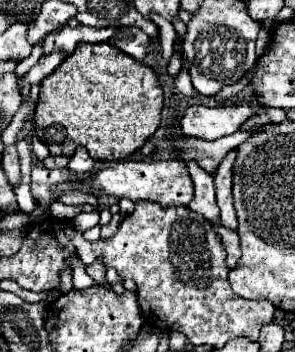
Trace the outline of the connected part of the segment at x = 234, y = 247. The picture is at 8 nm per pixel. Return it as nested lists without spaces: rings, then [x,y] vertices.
[[[214,225],[214,229],[216,229],[216,233],[220,233],[220,237],[222,237],[222,245],[224,245],[226,253],[228,253],[226,263],[228,263],[228,267],[230,267],[230,269],[234,269],[234,265],[236,265],[236,263],[238,263],[238,259],[242,257],[242,255],[240,255],[240,241],[238,241],[238,233],[236,233],[236,231],[232,231],[232,229],[222,229],[220,225]]]

